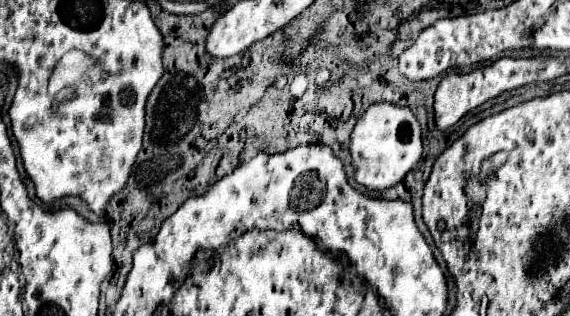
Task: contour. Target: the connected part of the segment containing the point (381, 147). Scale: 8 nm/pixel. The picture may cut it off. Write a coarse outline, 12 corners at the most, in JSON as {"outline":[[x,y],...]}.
{"outline":[[371,104],[351,132],[355,180],[401,182],[421,160],[411,108]]}

